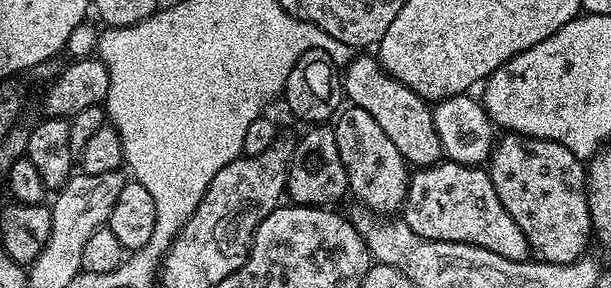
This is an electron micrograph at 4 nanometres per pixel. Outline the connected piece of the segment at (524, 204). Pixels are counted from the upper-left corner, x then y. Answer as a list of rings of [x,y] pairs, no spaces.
[[[506,133],[495,142],[494,150],[491,151],[488,160],[488,170],[492,185],[496,189],[496,197],[500,197],[500,205],[504,205],[504,209],[508,209],[512,221],[516,221],[516,225],[520,225],[520,233],[524,233],[524,237],[528,241],[535,260],[544,263],[571,263],[572,261],[583,258],[587,254],[586,246],[590,243],[590,235],[592,236],[592,224],[590,221],[590,206],[588,205],[588,197],[586,196],[586,176],[588,171],[584,166],[583,160],[577,159],[571,151],[564,149],[564,145],[560,145],[556,141]]]

